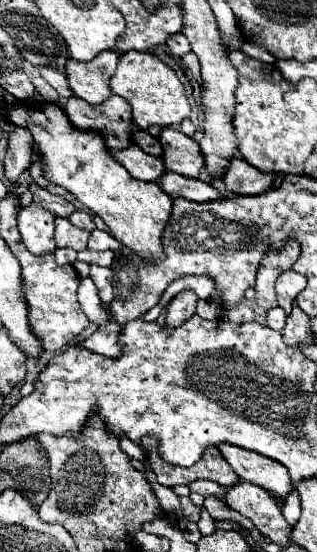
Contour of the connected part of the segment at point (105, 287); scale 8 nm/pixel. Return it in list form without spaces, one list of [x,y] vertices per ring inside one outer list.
[[[90,265],[90,277],[98,287],[98,295],[102,299],[104,305],[108,305],[112,301],[112,269],[110,267],[102,267],[102,265]]]

